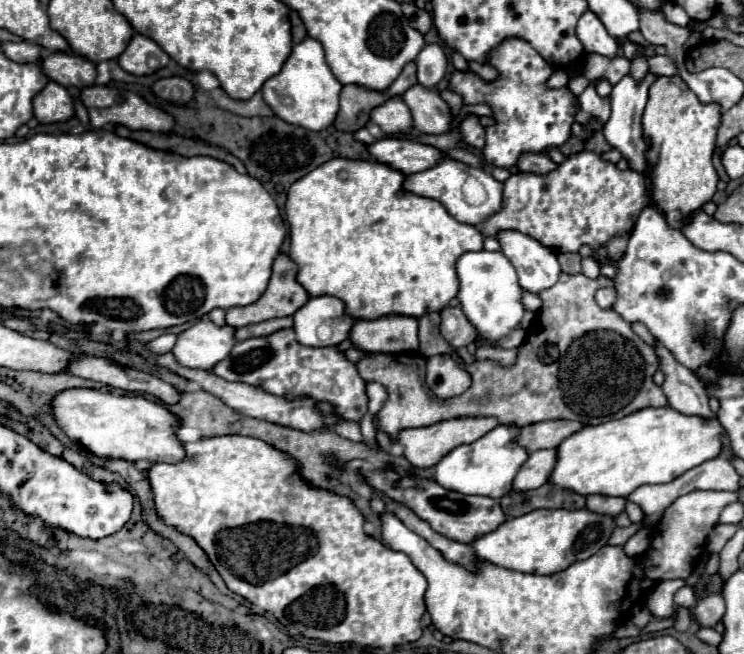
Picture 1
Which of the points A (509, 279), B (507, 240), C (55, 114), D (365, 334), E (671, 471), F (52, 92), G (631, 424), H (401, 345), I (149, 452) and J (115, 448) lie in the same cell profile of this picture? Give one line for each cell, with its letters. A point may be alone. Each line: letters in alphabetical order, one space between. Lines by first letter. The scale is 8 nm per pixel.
A
B
C F
D H
E G
I J

